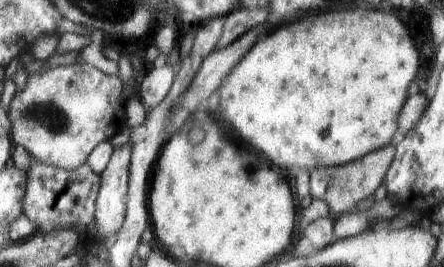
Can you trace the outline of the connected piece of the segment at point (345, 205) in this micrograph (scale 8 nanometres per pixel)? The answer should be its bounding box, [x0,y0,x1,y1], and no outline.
[310,143,396,217]

